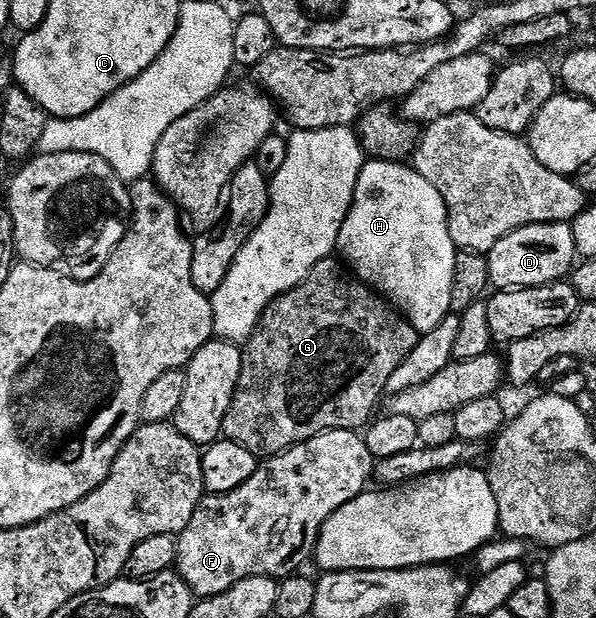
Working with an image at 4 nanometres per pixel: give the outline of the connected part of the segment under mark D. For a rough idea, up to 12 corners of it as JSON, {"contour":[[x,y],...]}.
{"contour":[[535,223],[486,254],[496,289],[561,282],[578,259],[571,223]]}

